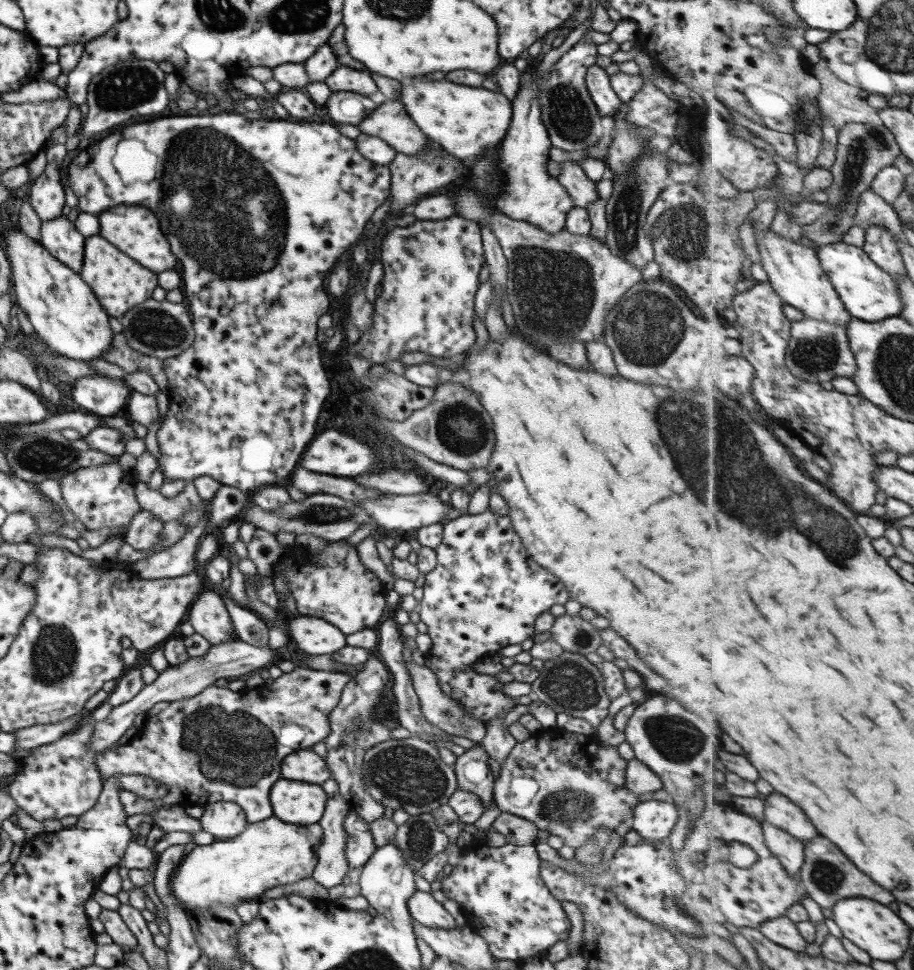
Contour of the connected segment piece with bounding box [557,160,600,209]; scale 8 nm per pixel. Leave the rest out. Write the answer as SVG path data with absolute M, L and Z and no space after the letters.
M567 160L561 165L562 171L557 179L574 203L574 207L586 209L592 201L600 198L595 190L595 182L586 176L584 169L578 163Z

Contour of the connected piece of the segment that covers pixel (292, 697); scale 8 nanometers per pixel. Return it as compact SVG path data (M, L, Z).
M298 666L293 672L284 673L273 684L262 684L256 688L244 688L232 692L229 688L208 686L200 695L172 702L157 702L146 713L146 721L138 728L132 740L112 751L96 756L96 767L100 769L102 781L116 775L140 774L164 783L168 793L164 798L146 800L132 791L118 792L126 816L152 814L158 807L168 805L205 806L218 801L239 804L246 812L247 822L260 822L272 816L268 792L280 778L280 764L294 750L312 749L310 746L324 741L330 735L328 714L336 708L343 689L355 678L354 673L334 673L306 670Z

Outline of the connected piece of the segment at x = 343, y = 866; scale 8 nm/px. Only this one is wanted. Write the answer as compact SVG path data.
M339 793L328 796L325 811L317 822L323 828L324 840L318 847L318 863L312 878L326 889L343 884L344 876L351 869L346 861L346 829L344 818L351 810Z

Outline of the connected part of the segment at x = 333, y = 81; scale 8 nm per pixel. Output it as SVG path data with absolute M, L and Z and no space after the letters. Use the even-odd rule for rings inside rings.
M338 68L334 71L334 74L330 74L326 78L326 84L330 86L332 92L358 92L362 96L370 96L374 92L378 92L374 80L370 78L368 72L356 72L356 70L350 70L350 68Z

